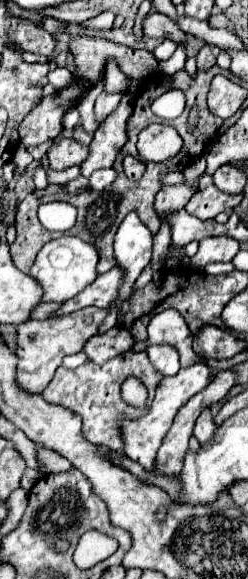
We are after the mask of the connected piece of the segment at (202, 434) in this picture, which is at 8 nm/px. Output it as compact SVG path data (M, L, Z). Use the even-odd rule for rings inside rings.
M209 410L201 412L201 416L199 416L197 424L195 424L195 436L197 436L199 444L201 444L201 446L209 444L209 442L213 440L215 432L217 432L217 424L213 422L213 416L211 416L211 412L209 412Z

